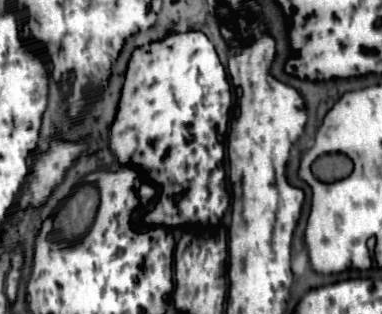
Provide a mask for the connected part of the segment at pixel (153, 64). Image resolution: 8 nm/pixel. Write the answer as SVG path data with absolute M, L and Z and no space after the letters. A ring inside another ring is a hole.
M201 31L173 33L149 47L133 51L129 61L117 119L111 125L109 149L121 165L137 165L159 189L155 207L145 213L145 225L157 227L215 227L227 207L229 191L225 179L225 137L231 113L231 87L213 43Z

